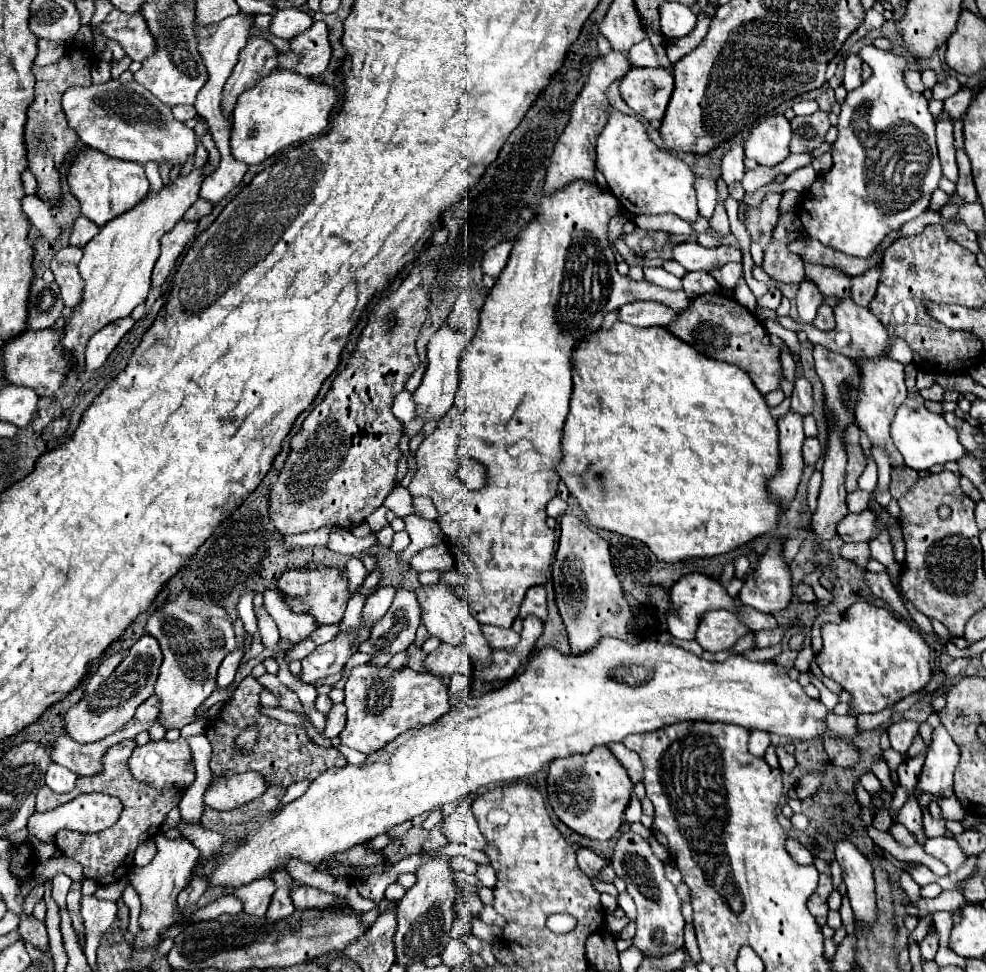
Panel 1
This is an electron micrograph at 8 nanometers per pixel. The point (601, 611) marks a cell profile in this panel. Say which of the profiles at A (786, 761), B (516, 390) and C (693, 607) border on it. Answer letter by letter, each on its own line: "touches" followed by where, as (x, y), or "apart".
A: apart
B: touches (553, 560)
C: apart

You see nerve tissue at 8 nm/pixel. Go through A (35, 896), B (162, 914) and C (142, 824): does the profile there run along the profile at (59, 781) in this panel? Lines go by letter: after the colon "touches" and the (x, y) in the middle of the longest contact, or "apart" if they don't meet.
A: apart
B: apart
C: touches (62, 793)

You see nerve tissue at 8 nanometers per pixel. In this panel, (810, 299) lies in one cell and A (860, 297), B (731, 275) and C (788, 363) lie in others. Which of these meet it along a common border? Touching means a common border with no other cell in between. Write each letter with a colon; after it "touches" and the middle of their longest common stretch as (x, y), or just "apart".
A: apart
B: apart
C: apart

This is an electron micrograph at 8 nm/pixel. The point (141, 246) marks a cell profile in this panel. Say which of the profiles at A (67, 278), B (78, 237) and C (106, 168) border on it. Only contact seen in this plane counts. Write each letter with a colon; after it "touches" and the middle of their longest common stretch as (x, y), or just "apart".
A: touches (83, 282)
B: touches (90, 237)
C: touches (126, 210)

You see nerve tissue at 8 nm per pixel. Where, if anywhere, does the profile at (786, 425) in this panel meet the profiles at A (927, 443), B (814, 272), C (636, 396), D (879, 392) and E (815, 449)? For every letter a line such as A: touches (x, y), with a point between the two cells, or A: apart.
A: apart
B: apart
C: touches (777, 471)
D: apart
E: touches (801, 451)

